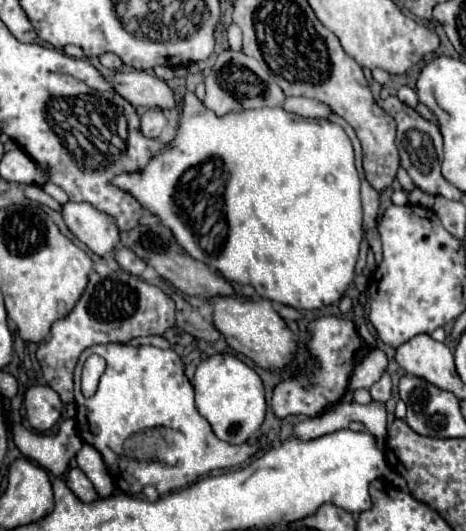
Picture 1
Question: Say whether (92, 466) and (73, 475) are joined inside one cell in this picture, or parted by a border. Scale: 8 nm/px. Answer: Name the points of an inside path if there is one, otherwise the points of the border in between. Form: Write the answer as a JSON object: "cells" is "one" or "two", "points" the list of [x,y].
{"cells":"two","points":[[78,468],[82,469],[83,473],[91,480],[100,498]]}

